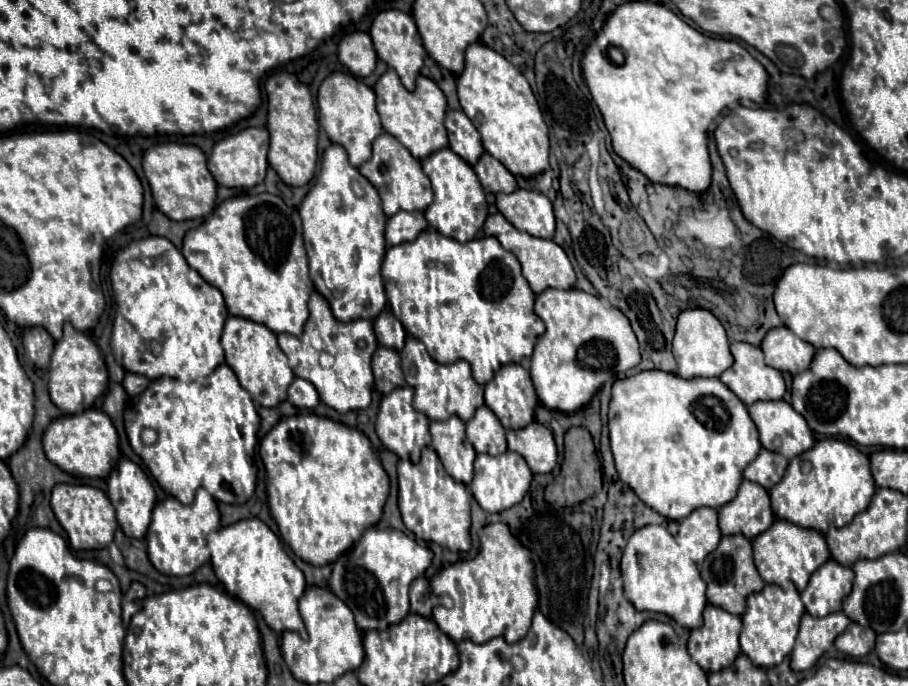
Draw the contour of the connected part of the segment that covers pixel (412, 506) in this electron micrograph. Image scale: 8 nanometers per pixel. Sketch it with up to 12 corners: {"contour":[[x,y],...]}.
{"contour":[[431,447],[399,461],[403,523],[417,539],[471,549],[471,495]]}

